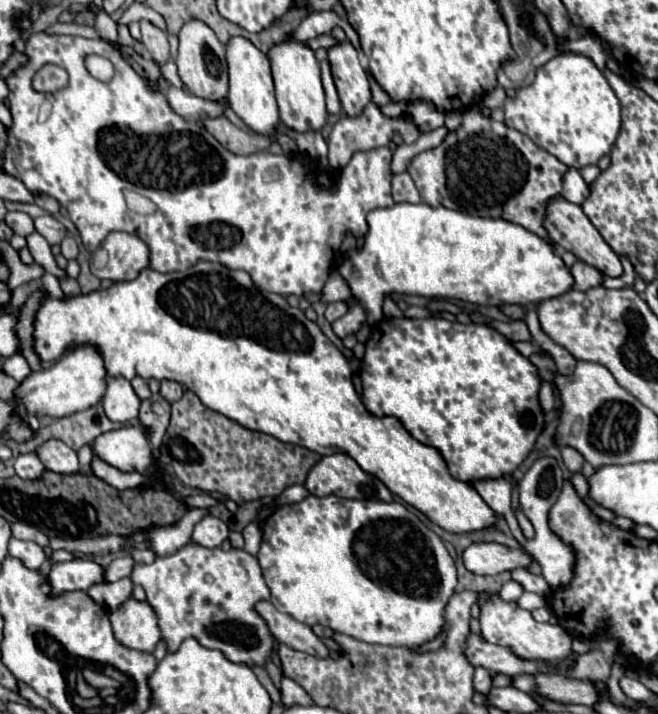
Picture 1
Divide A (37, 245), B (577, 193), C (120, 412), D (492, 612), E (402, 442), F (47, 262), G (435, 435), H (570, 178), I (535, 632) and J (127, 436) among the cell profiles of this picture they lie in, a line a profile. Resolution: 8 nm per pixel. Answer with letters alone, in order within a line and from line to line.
A F
B H
C
D I
E
G
J

